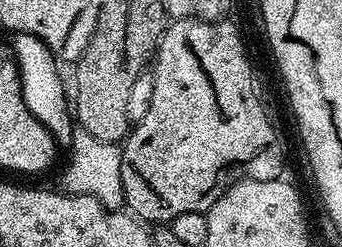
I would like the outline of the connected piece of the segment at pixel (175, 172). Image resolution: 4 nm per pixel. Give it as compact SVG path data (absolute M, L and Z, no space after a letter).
M188 17L168 22L153 55L153 74L155 84L149 113L130 128L121 144L123 202L132 216L148 224L163 225L181 213L206 213L215 204L216 192L228 186L229 179L223 176L226 167L232 167L236 176L257 181L277 179L284 174L279 135L263 108L263 99L255 88L255 71L247 60L243 39L231 21Z

